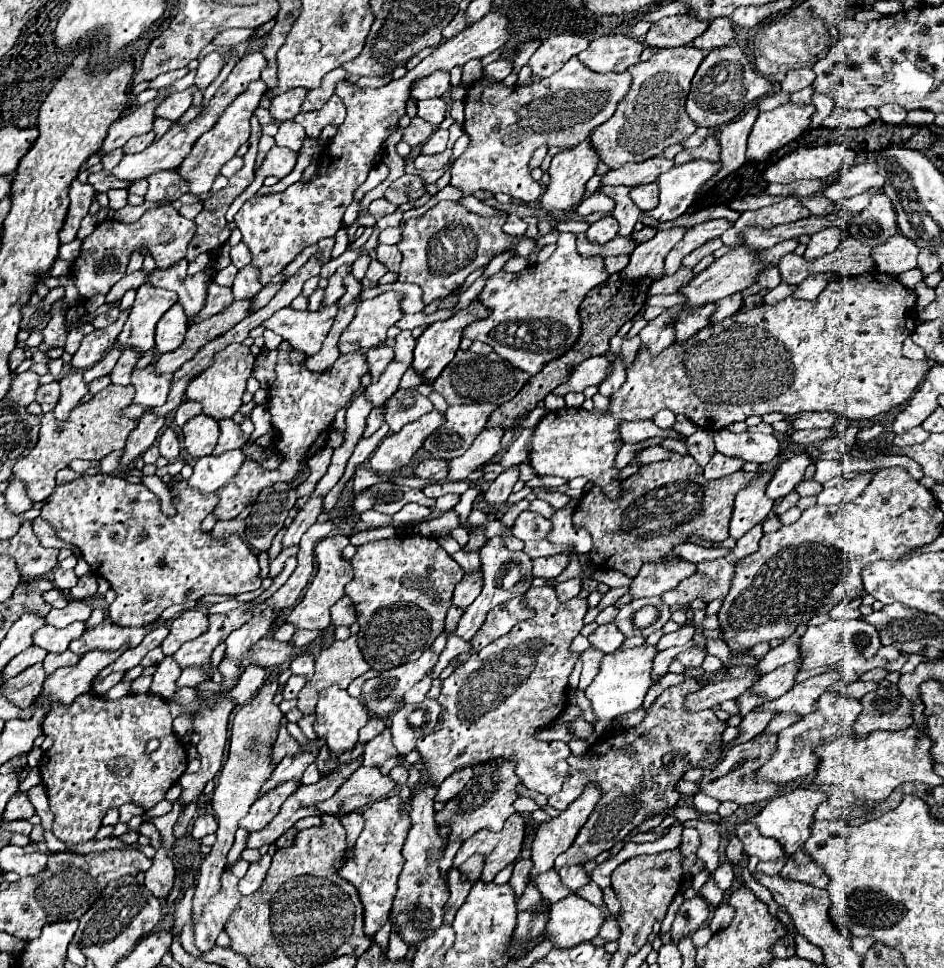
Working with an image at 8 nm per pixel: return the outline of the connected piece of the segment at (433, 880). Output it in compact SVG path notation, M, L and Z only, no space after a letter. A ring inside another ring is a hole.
M427 787L423 791L417 791L411 803L411 829L403 847L405 867L399 875L399 889L393 901L391 909L391 925L397 929L399 937L407 943L407 947L419 947L423 937L427 933L433 933L433 929L439 929L443 925L443 907L449 899L447 883L439 873L439 861L445 851L445 839L441 839L437 825L435 825L435 787Z

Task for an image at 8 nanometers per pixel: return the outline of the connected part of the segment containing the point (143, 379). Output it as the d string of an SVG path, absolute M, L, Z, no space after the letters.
M153 365L145 369L135 369L135 373L131 373L131 385L135 387L133 403L139 403L147 409L163 405L169 393L169 383L171 375L157 375L153 371Z

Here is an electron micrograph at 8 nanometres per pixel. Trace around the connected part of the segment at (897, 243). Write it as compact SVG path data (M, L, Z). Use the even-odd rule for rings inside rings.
M895 233L895 237L889 237L883 245L873 247L873 259L879 271L887 275L899 275L917 267L917 253L917 245L901 233Z

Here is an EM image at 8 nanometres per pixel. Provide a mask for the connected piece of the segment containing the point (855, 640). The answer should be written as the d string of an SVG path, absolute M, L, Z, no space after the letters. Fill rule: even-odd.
M829 619L823 625L811 625L807 627L805 635L801 637L801 669L819 669L819 667L827 667L827 665L835 665L843 659L853 659L857 655L863 657L873 657L877 653L877 649L881 647L879 643L879 633L873 625L855 619L855 621L847 621L847 619Z

